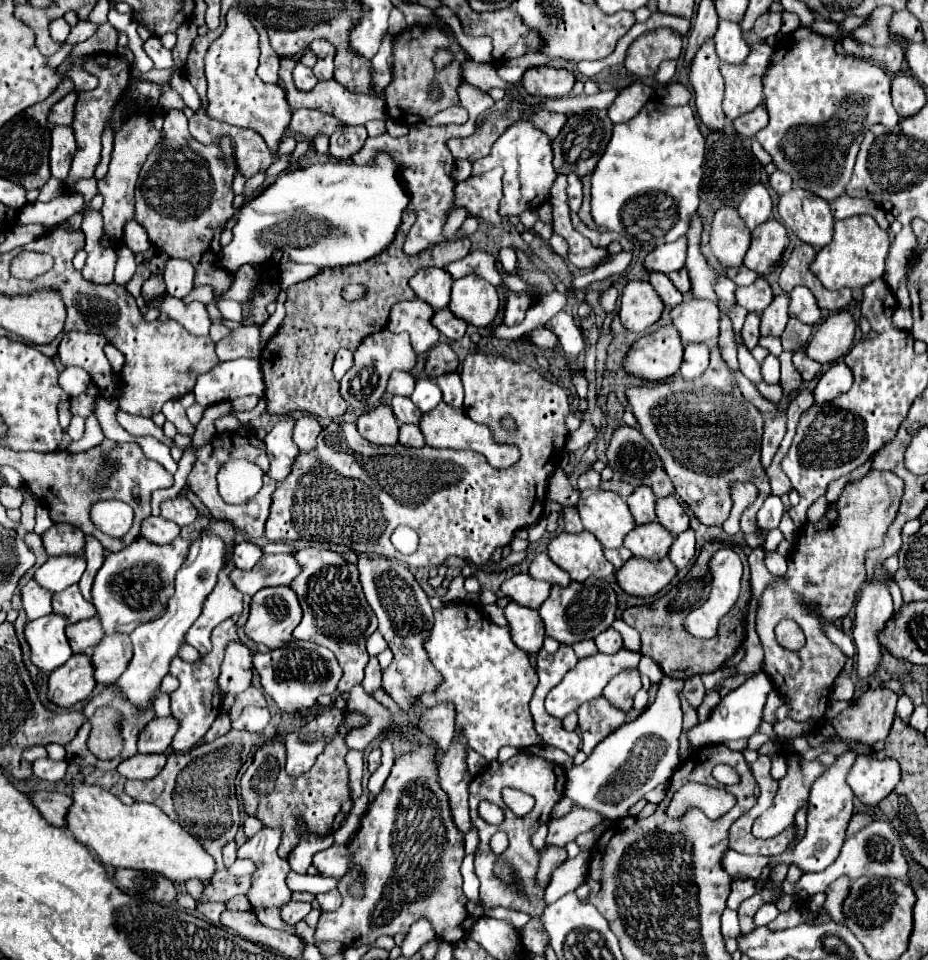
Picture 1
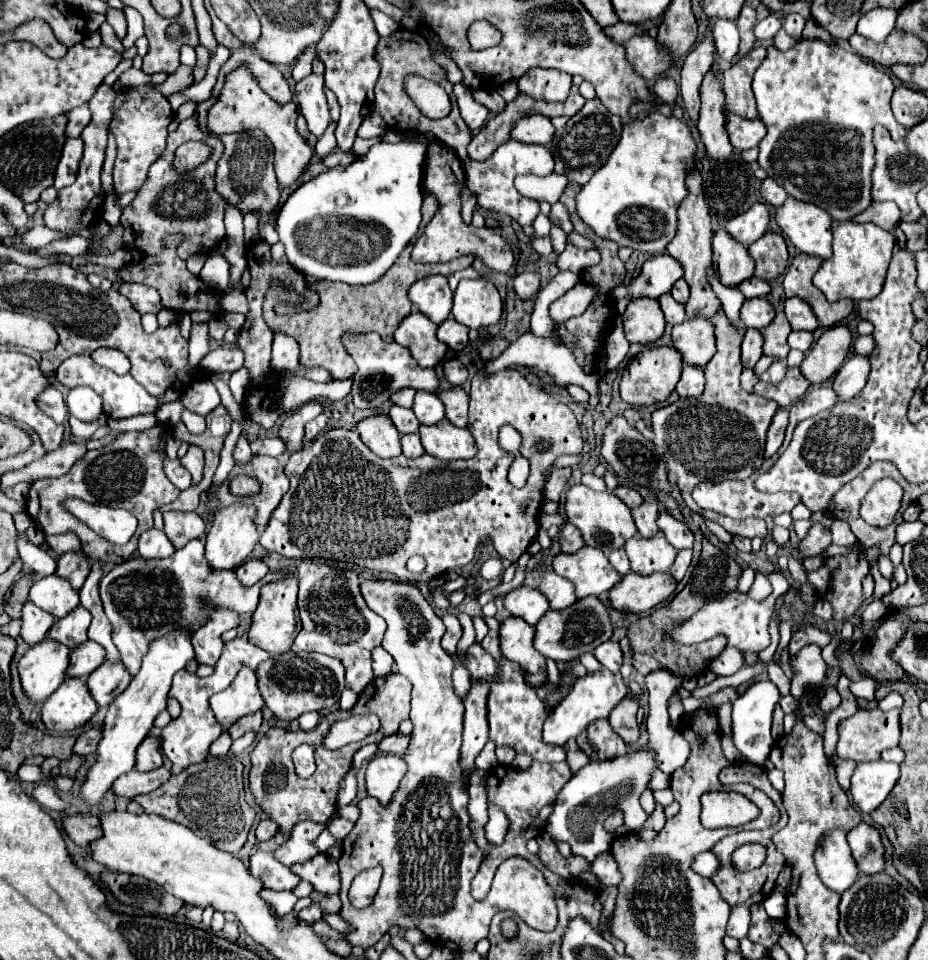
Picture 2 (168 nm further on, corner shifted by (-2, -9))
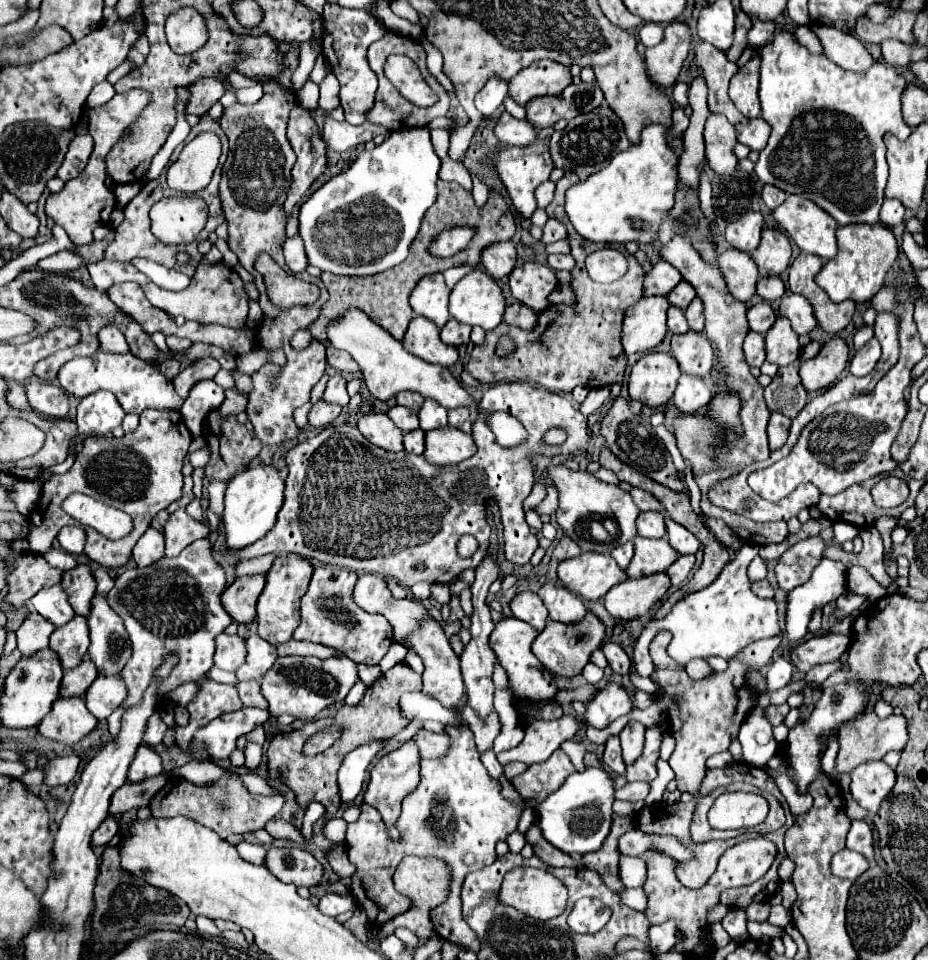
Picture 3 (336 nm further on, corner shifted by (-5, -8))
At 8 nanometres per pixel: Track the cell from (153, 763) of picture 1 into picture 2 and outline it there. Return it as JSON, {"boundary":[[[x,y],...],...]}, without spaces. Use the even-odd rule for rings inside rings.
{"boundary":[[[156,768],[156,770],[146,772],[146,774],[138,772],[138,770],[132,770],[128,774],[122,774],[112,784],[112,792],[120,798],[134,798],[138,794],[148,794],[148,792],[156,790],[168,778],[170,778],[170,770],[166,770],[166,768]]]}

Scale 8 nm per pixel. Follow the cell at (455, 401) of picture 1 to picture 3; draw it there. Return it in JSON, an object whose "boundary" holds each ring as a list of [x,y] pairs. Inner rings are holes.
{"boundary":[[[457,407],[449,409],[449,425],[457,427],[465,433],[471,433],[471,413],[467,407]]]}

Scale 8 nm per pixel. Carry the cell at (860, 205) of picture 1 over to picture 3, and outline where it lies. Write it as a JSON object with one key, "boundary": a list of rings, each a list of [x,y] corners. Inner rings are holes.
{"boundary":[[[885,199],[879,219],[883,225],[887,225],[889,229],[895,229],[899,225],[903,225],[903,215],[905,215],[905,207],[903,203],[899,203],[897,199]]]}

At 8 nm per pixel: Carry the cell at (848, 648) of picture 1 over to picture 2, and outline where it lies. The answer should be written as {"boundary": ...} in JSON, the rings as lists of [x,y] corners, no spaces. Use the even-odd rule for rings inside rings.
{"boundary":[[[830,686],[830,688],[826,688],[824,691],[824,698],[820,700],[820,710],[822,712],[830,712],[830,710],[834,710],[836,706],[840,704],[840,694],[834,686]]]}

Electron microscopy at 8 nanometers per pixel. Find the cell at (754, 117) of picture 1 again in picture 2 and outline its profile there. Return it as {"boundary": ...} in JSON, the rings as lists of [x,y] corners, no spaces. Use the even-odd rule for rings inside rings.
{"boundary":[[[726,112],[726,130],[730,134],[730,142],[736,150],[750,150],[760,144],[760,140],[766,136],[766,126],[760,118],[748,120],[742,116],[734,116],[732,112]]]}

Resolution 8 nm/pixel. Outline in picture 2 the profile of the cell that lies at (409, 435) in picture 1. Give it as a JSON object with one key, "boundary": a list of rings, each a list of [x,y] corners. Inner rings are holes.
{"boundary":[[[418,434],[402,436],[402,454],[406,458],[418,458],[418,456],[424,454],[424,446],[420,444],[420,436]]]}

